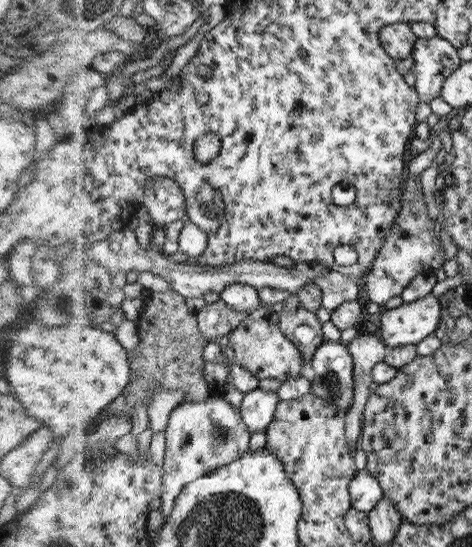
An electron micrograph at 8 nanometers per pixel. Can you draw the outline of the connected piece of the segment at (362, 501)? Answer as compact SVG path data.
M366 469L358 471L349 484L349 495L352 497L352 508L368 513L385 496L380 481Z

